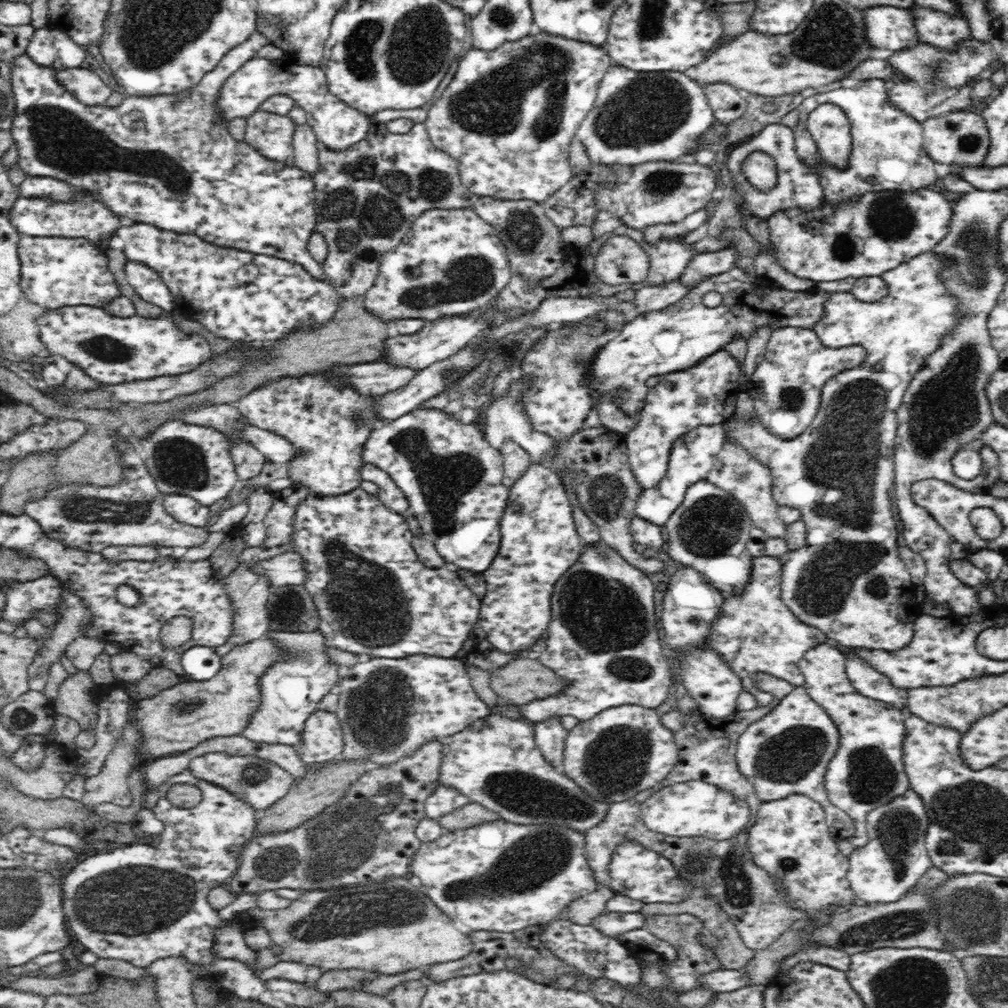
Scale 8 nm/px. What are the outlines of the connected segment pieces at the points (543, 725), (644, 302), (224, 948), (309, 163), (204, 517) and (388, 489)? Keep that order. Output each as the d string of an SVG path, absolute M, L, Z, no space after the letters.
M552 717L535 723L535 743L546 763L555 770L562 771L565 740L569 730L564 729L560 717Z
M676 278L658 286L645 286L635 290L636 296L633 301L640 313L664 310L666 306L682 300L698 283L685 286L681 278Z
M222 927L215 930L215 953L224 958L237 958L254 971L257 951L250 949L244 941L244 933L236 927Z
M308 123L296 125L293 137L295 165L312 174L318 170L317 139Z
M169 494L165 495L163 506L168 514L174 516L182 524L190 526L205 527L208 524L209 517L212 516L214 509L204 506L196 499L182 495Z
M364 463L364 466L361 466L361 477L364 480L373 482L378 487L376 496L388 509L399 515L410 511L408 497L399 489L399 486L392 478L390 478L390 475L380 469L380 467L371 465L370 463Z

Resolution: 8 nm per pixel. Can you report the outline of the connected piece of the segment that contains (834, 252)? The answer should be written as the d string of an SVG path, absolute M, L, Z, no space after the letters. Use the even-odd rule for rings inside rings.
M928 188L870 191L846 198L834 207L824 200L820 202L821 206L810 211L797 208L780 210L767 219L767 224L780 264L794 276L815 282L840 280L848 276L856 279L880 276L882 272L888 272L934 248L948 232L952 217L951 203L946 194Z

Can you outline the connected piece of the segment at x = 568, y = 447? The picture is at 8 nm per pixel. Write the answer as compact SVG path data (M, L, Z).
M586 427L573 434L559 446L559 455L553 460L552 469L562 468L577 470L577 477L573 482L575 494L579 504L586 514L598 526L601 540L612 549L616 549L624 561L640 569L644 573L666 572L664 564L659 562L644 562L640 554L632 547L633 536L630 532L630 520L635 514L637 500L644 489L636 483L628 464L628 453L624 435L616 434L604 427Z

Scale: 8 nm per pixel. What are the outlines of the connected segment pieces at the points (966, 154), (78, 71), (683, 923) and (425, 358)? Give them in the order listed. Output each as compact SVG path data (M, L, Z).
M977 109L956 110L924 121L923 150L934 162L980 167L990 152L990 132Z
M82 67L74 69L52 69L55 78L68 93L85 106L103 105L112 96L110 88L103 82L99 72Z
M682 912L682 914L650 914L645 918L642 928L646 928L660 940L673 944L679 950L678 958L665 968L673 982L671 986L675 986L678 992L699 986L699 980L703 974L725 969L715 954L715 947L710 948L700 940L700 934L704 935L708 931L698 916Z
M472 312L462 314L462 316L448 314L448 316L436 318L436 320L426 321L418 332L409 335L402 333L386 339L388 354L382 360L398 366L411 366L411 368L421 371L430 364L446 360L449 356L457 354L488 328L490 328L490 324L484 318L484 314L478 316L472 315Z

